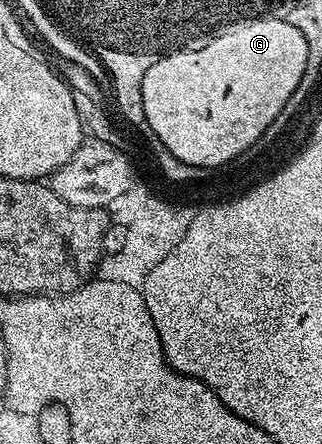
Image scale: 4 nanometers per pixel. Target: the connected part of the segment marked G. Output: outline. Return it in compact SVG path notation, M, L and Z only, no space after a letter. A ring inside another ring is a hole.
M271 18L241 22L240 28L225 30L224 36L214 39L209 46L201 46L201 50L163 57L152 71L145 74L143 92L153 94L153 102L161 106L161 110L148 119L149 126L153 134L162 137L163 128L175 124L166 146L168 154L175 155L181 163L216 170L257 143L263 132L278 121L279 111L290 105L291 96L297 91L306 70L306 40L301 30L285 19L267 19Z

